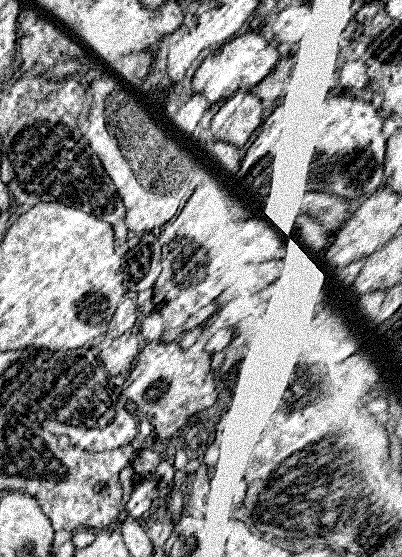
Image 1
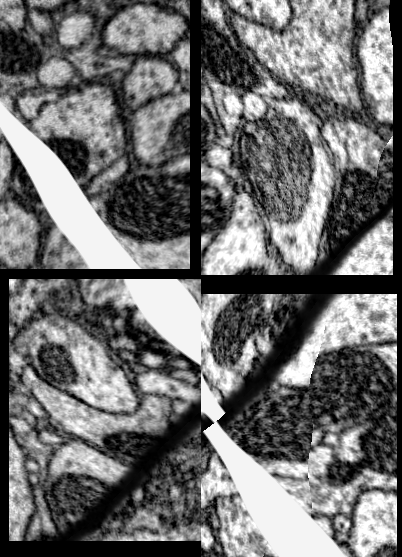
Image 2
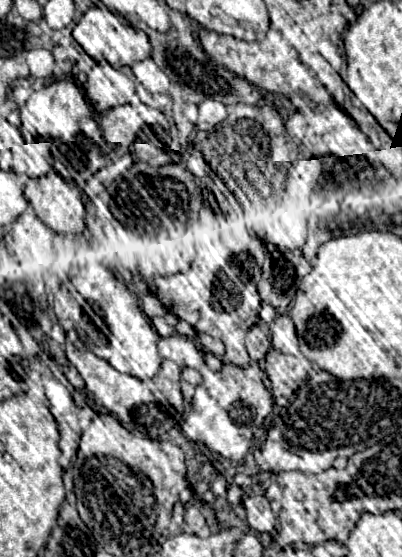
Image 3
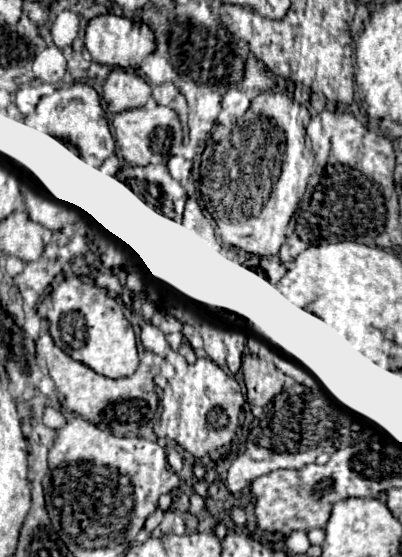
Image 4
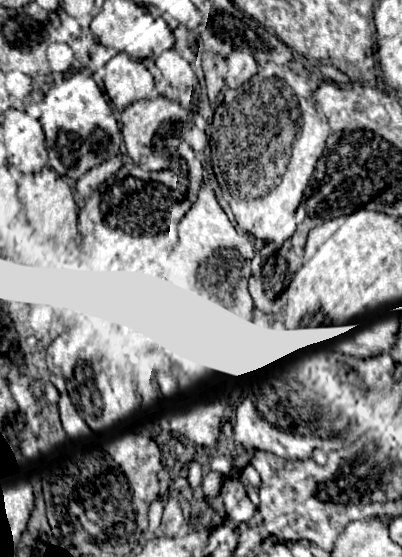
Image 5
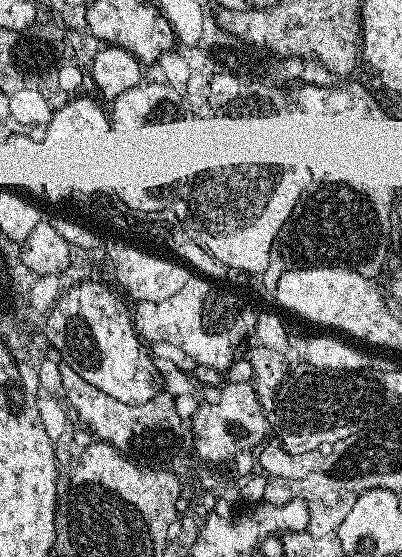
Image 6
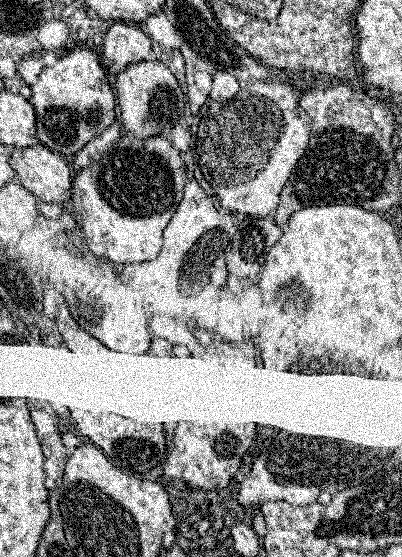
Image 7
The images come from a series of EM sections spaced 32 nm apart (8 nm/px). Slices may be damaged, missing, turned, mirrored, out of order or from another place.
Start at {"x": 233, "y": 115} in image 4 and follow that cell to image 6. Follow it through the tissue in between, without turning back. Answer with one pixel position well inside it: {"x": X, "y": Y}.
{"x": 223, "y": 89}

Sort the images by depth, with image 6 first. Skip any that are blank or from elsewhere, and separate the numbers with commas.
6, 1, 5, 3, 7, 2, 4

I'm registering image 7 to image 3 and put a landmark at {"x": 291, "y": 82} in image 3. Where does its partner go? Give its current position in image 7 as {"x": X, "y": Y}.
{"x": 304, "y": 62}

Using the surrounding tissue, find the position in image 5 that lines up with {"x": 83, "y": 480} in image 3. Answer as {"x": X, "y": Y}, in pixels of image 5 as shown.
{"x": 51, "y": 482}

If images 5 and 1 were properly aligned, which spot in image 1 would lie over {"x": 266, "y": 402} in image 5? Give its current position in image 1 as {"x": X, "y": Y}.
{"x": 106, "y": 410}

